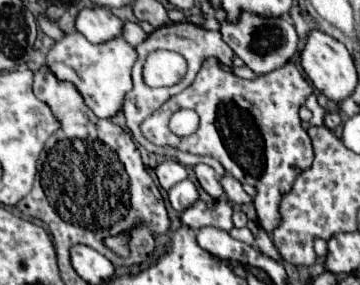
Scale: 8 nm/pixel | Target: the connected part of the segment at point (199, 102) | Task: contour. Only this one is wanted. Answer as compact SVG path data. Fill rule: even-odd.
M209 58L203 62L193 84L145 118L141 130L153 144L169 144L183 152L213 156L239 182L255 186L257 198L253 204L257 208L259 224L271 234L279 224L279 200L291 190L295 178L313 164L313 144L299 118L299 108L311 92L311 82L293 62L253 80L241 80L219 70L217 60ZM181 108L195 110L201 120L197 132L187 138L175 136L167 126L169 118Z

